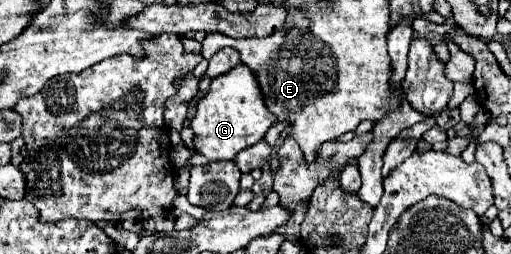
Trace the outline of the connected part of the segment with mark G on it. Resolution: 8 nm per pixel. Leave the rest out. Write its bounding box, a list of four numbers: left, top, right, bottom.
[191,64,275,162]

